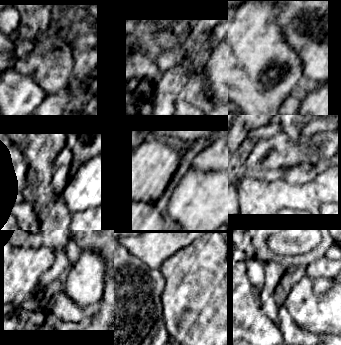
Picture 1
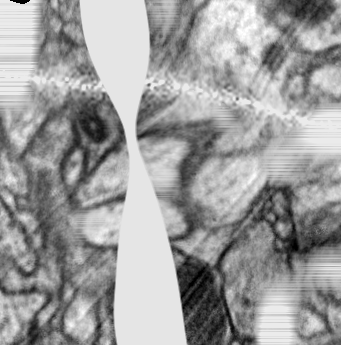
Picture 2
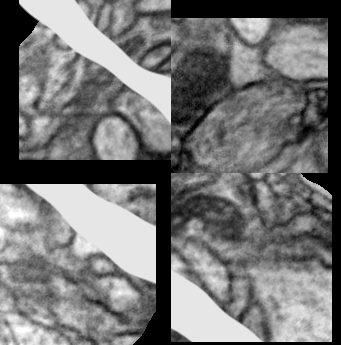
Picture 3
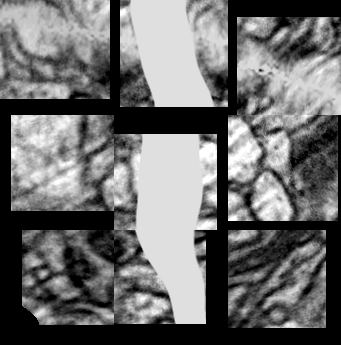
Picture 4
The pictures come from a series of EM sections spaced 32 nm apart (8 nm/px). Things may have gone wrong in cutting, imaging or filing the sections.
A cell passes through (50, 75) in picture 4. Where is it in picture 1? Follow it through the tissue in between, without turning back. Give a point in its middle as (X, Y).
(288, 109)

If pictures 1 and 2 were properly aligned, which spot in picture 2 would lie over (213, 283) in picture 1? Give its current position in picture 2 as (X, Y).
(265, 272)

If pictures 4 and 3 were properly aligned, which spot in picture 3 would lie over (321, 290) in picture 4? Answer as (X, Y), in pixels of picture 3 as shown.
(33, 70)

